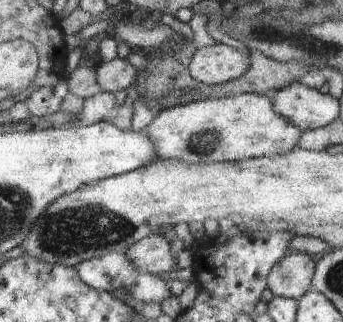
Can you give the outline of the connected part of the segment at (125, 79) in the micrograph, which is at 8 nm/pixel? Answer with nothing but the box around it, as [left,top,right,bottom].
[97,58,137,95]

